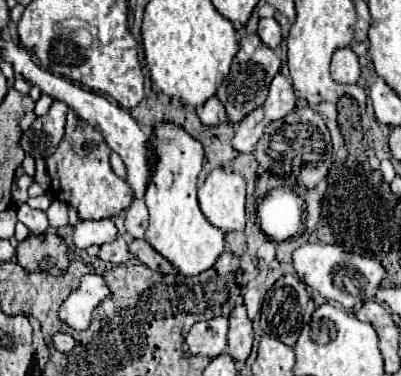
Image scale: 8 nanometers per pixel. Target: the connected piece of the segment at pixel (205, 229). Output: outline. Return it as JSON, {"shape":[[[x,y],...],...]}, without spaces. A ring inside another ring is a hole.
{"shape":[[[164,123],[154,129],[152,145],[158,161],[154,163],[154,177],[144,197],[150,211],[150,225],[144,239],[162,253],[180,275],[194,277],[210,269],[224,251],[224,233],[206,221],[196,201],[196,179],[204,157],[202,143],[192,139],[184,129]]]}

